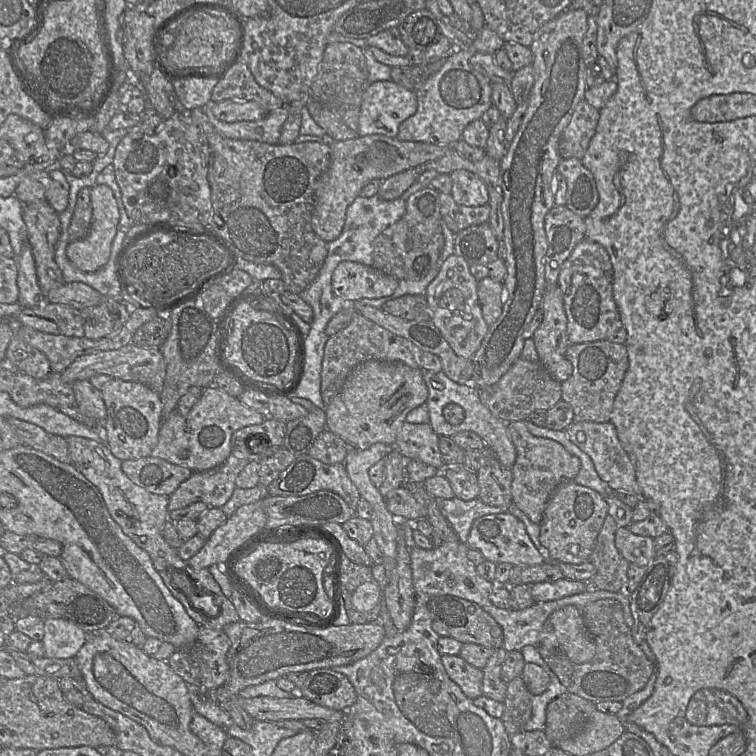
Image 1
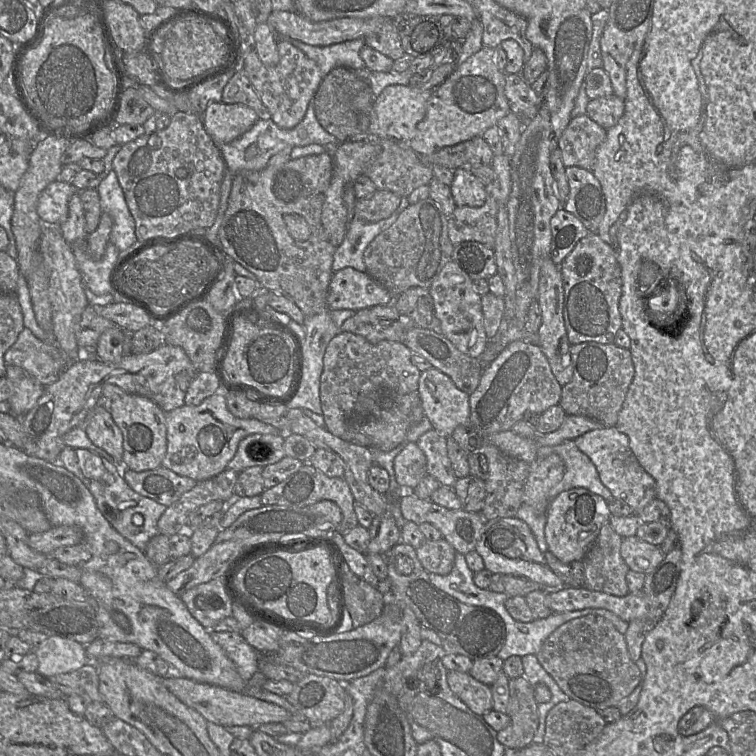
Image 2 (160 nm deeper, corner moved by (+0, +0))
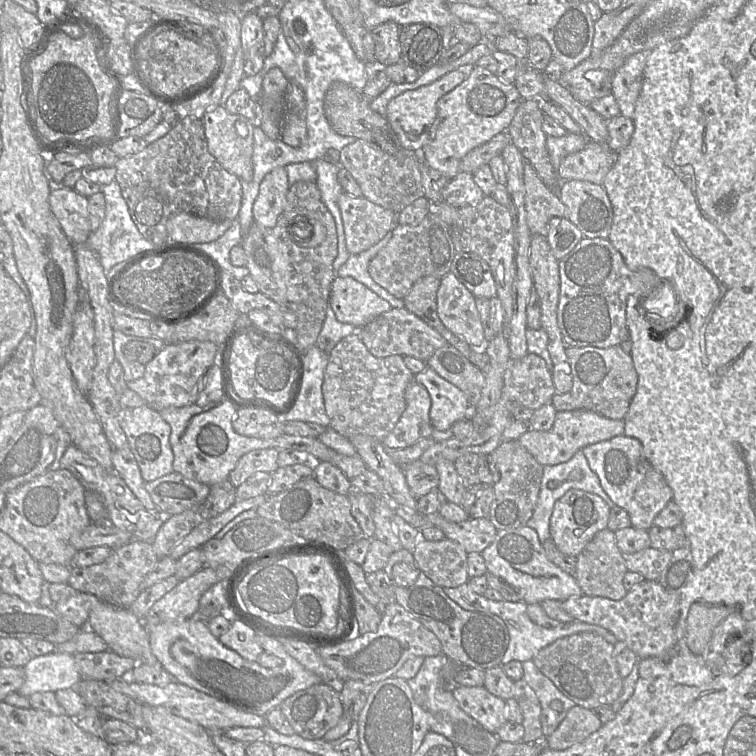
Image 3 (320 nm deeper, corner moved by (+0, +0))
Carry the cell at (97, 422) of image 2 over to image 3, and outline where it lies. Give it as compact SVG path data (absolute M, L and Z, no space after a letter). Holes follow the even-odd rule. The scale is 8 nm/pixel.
M130 447L113 449L112 462L114 470L119 474L143 506L147 510L154 510L157 508L145 488L146 482L141 475L140 468Z

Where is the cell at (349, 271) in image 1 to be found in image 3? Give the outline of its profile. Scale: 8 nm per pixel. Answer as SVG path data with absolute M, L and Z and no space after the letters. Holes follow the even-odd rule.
M335 277L329 295L336 319L355 328L362 327L392 306L352 277Z

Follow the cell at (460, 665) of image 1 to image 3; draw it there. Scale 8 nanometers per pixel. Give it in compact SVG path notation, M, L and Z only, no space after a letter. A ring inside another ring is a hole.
M458 685L452 693L460 708L487 731L496 734L508 721L505 715L506 700L493 695L484 686Z

